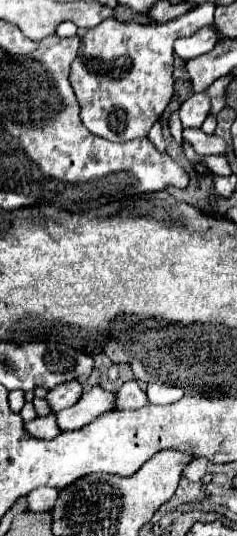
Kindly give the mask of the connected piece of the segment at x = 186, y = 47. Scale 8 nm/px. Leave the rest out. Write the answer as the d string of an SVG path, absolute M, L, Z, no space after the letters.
M202 28L188 38L178 38L174 42L174 52L182 60L192 60L202 54L208 54L214 46L216 46L216 34L210 28Z

